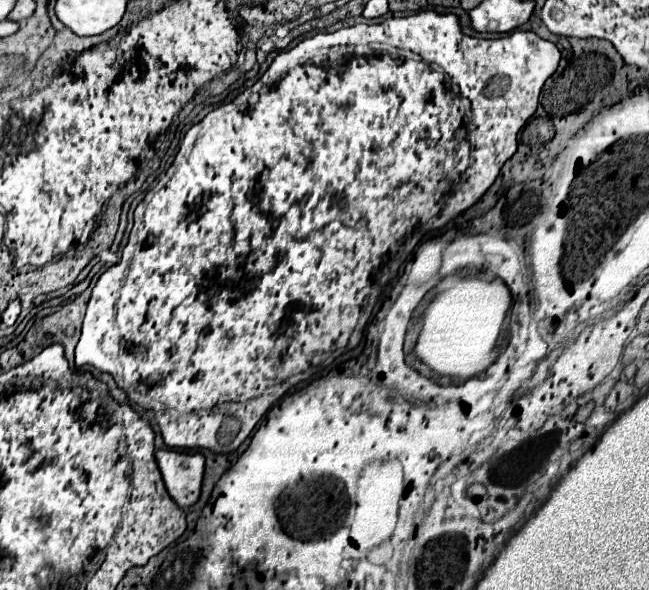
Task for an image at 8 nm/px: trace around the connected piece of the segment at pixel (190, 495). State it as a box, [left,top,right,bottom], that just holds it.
[154,449,204,509]

